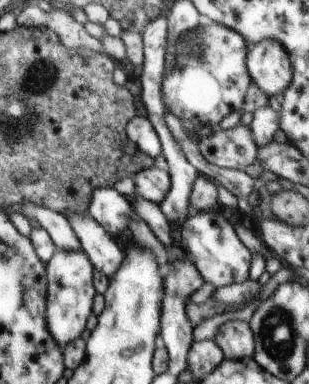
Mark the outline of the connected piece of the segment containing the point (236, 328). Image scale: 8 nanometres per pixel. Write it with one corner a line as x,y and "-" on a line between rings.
228,320
217,330
215,343
221,348
225,358
240,360
252,357
256,340
249,322

